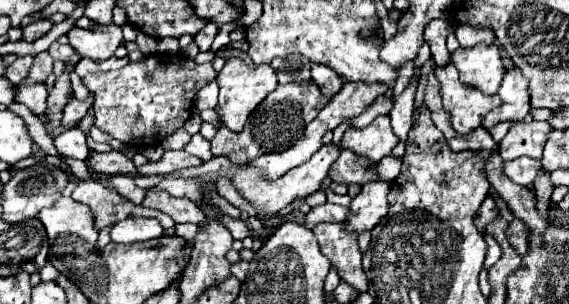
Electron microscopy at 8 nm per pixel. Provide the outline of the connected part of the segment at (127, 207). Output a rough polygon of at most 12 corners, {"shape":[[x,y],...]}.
{"shape":[[96,180],[78,182],[72,198],[92,208],[96,228],[128,216],[160,220],[164,236],[176,236],[166,214],[134,206]]}

